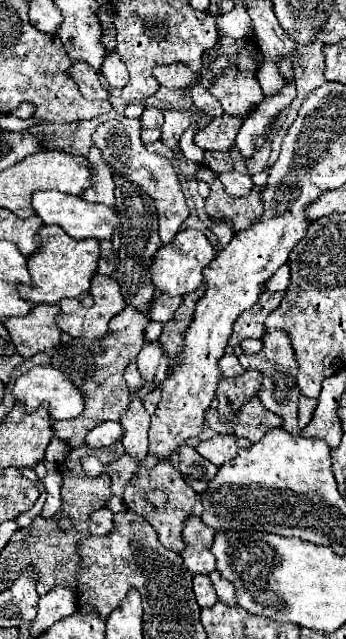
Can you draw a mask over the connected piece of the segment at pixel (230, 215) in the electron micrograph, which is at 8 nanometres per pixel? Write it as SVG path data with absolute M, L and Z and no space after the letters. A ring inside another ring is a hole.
M201 168L195 176L210 185L210 197L204 203L210 221L226 223L234 229L234 233L238 233L244 231L244 227L252 227L252 223L260 219L262 203L256 189L253 189L248 197L232 197L224 193L217 175L209 169Z

